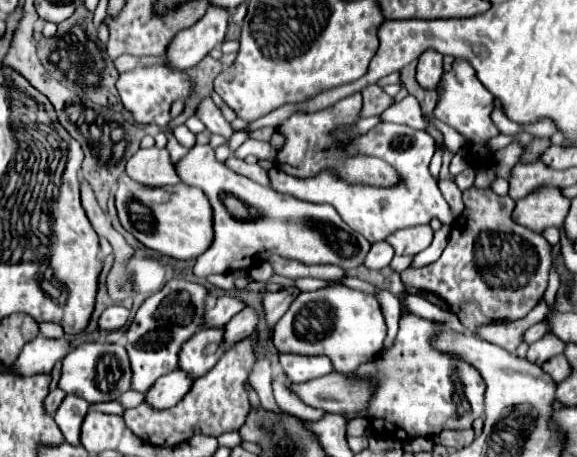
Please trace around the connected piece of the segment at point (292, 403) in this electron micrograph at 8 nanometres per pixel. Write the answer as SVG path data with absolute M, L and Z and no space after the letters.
M284 373L274 377L274 381L272 381L274 399L284 409L284 413L288 413L292 417L300 417L300 419L320 419L324 415L324 411L312 409L306 403L302 403L286 385L288 385L288 379Z

